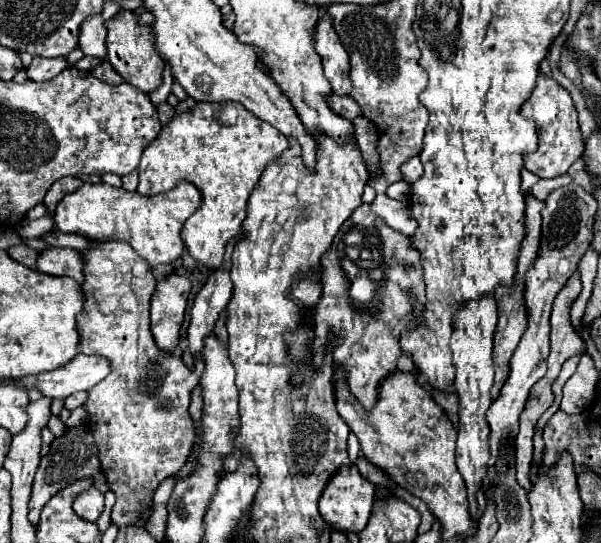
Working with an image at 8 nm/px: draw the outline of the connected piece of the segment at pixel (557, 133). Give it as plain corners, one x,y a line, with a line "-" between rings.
539,71
537,85
529,99
521,105
521,113
525,119
531,119
535,123
539,137
537,151
525,155
525,169
539,175
541,179
559,177
567,173
567,169
583,155
583,137
577,123
577,109
573,105
569,91
565,91
565,87
561,87
555,79

